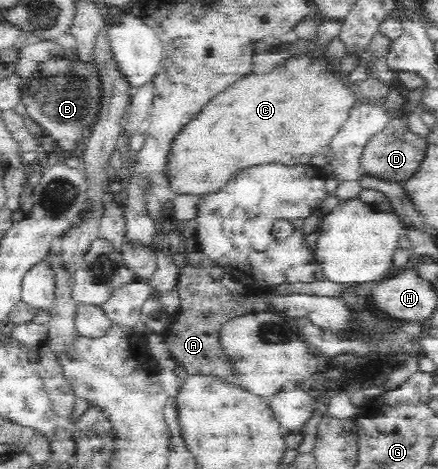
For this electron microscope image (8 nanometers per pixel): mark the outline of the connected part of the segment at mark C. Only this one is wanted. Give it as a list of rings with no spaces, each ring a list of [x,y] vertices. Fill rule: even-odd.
[[[295,56],[288,58],[263,76],[245,76],[221,94],[209,100],[177,134],[164,170],[169,191],[176,196],[199,197],[215,195],[225,184],[237,176],[241,168],[279,164],[282,166],[310,165],[313,156],[329,146],[347,120],[349,109],[357,105],[355,87],[345,85],[343,79],[327,68],[318,58]]]

